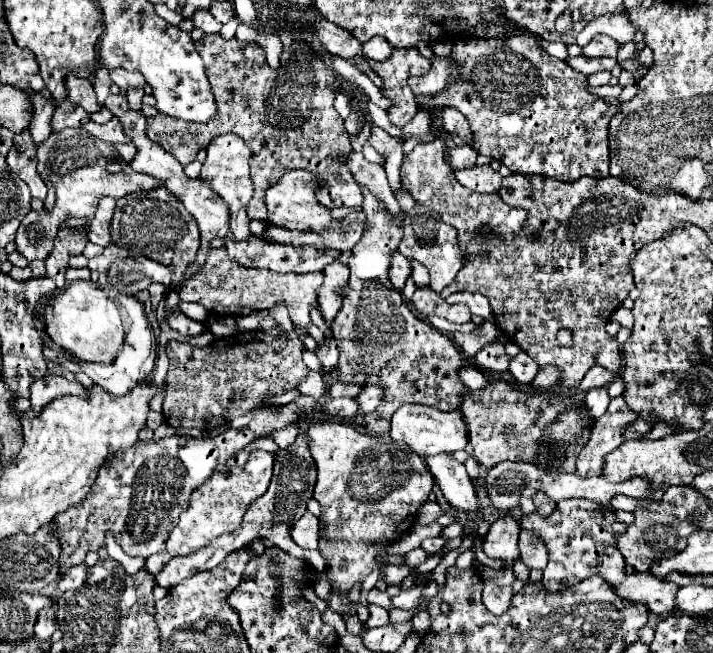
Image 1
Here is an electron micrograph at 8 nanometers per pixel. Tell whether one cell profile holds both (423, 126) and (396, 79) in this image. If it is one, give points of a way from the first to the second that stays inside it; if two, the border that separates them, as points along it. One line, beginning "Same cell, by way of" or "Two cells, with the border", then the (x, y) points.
Two cells, with the border (402, 129), (403, 126), (407, 124), (407, 122), (409, 122), (409, 120), (412, 120), (412, 117), (417, 113), (418, 107)

